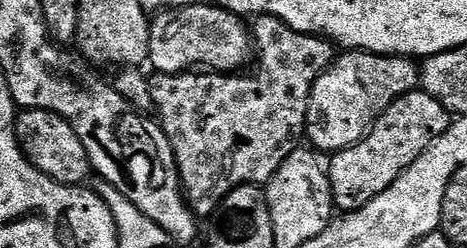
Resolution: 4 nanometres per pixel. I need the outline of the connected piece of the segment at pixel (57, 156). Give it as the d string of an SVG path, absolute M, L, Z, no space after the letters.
M37 107L21 110L16 117L16 140L20 143L24 158L55 183L78 187L89 182L93 169L86 149L78 133L74 133L71 125L58 113Z

